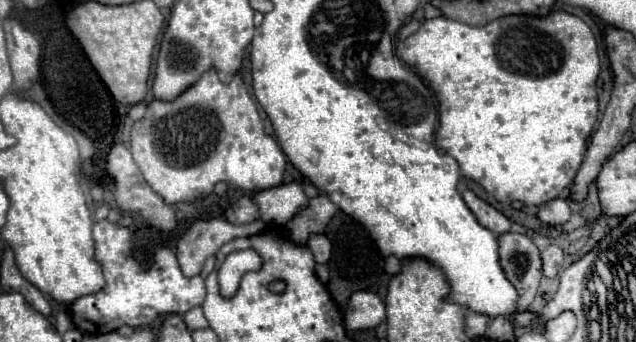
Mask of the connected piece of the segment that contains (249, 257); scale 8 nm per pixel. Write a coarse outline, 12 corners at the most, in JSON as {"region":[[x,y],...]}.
{"region":[[251,248],[231,252],[219,268],[235,296],[243,274],[261,270],[261,256]]}

